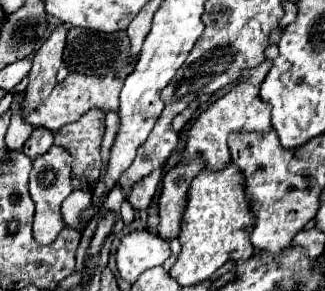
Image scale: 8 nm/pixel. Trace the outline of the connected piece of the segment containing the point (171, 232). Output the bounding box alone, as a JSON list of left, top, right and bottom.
[158,157,206,239]

